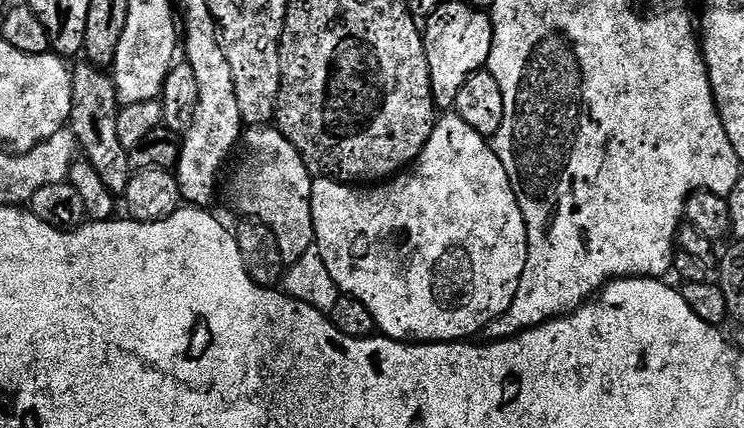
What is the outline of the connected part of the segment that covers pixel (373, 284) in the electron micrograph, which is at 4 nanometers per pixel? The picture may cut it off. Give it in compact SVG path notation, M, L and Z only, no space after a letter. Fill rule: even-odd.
M444 114L437 119L434 130L426 142L420 157L407 169L406 174L397 175L387 182L375 186L353 186L331 178L316 178L312 182L312 221L316 231L315 247L322 254L322 262L326 262L326 270L330 270L330 278L340 287L345 296L352 296L370 314L374 314L377 329L390 340L401 342L439 342L455 344L468 342L485 331L489 324L499 316L506 314L518 294L518 282L522 282L522 270L526 270L526 254L528 253L528 235L526 222L522 218L522 210L518 206L518 198L510 186L510 178L506 174L506 166L498 158L495 147L478 130L466 126L462 118L455 114Z

